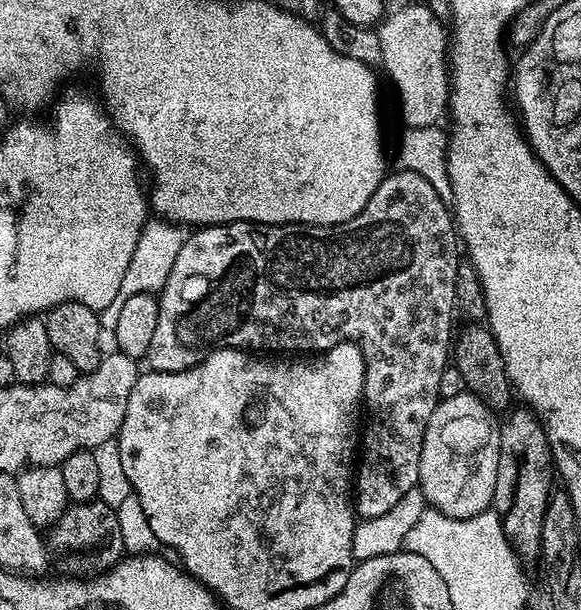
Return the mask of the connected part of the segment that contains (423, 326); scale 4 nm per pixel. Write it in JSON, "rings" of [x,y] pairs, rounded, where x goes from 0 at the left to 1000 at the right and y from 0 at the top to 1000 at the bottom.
{"rings":[[[687,277],[676,282],[676,287],[675,282],[663,285],[651,310],[644,310],[637,330],[630,330],[623,349],[577,372],[539,372],[534,366],[435,369],[422,362],[375,366],[332,377],[320,402],[313,402],[313,410],[306,413],[299,441],[293,441],[293,454],[286,454],[286,467],[272,479],[272,533],[265,539],[265,554],[258,559],[251,584],[253,600],[263,608],[317,608],[322,602],[341,598],[363,575],[375,575],[382,569],[418,570],[425,564],[434,572],[454,572],[448,569],[463,562],[475,579],[549,579],[583,562],[611,562],[627,580],[630,597],[630,693],[633,687],[633,715],[628,720],[625,715],[616,770],[609,779],[609,836],[621,852],[654,848],[670,839],[699,808],[716,802],[723,790],[723,751],[733,697],[740,690],[740,677],[747,677],[759,656],[754,625],[761,621],[766,602],[773,600],[775,577],[781,569],[781,467],[788,454],[788,434],[795,428],[795,398],[788,390],[780,348],[747,313],[747,305],[719,284]]]}

